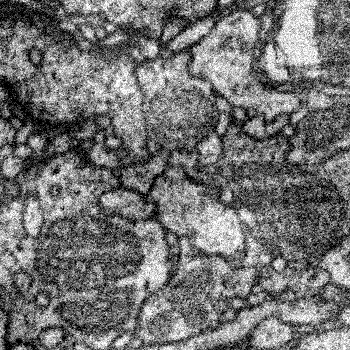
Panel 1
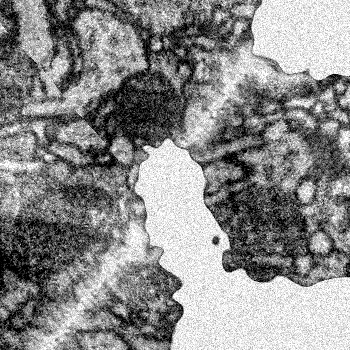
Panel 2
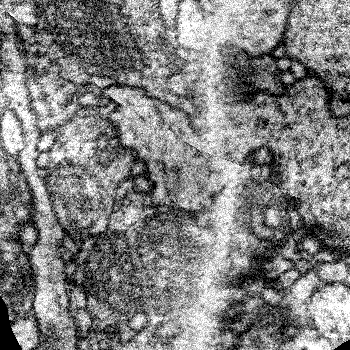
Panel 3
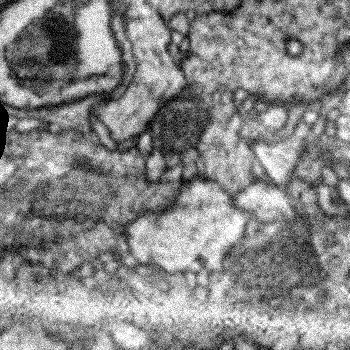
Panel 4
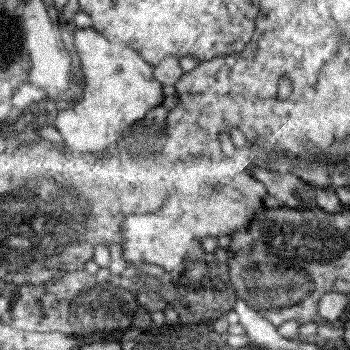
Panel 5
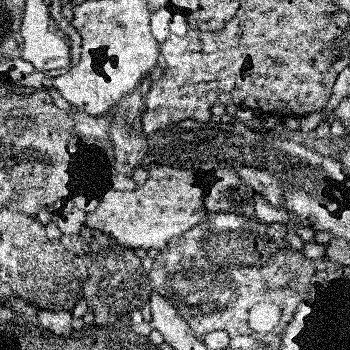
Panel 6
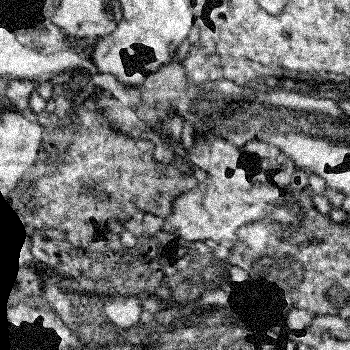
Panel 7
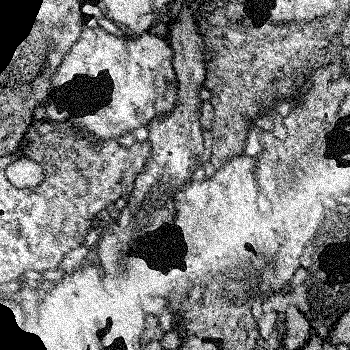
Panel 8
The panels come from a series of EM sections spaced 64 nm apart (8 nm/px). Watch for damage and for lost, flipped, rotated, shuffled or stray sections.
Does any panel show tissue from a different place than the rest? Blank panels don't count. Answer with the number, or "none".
none

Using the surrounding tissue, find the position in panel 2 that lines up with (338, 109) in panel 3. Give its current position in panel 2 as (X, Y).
(226, 33)

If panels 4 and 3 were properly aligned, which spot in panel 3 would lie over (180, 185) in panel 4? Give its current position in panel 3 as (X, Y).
(177, 113)

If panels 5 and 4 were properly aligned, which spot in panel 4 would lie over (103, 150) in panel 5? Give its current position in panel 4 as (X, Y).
(140, 136)

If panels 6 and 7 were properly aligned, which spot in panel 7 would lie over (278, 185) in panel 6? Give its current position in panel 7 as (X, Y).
(314, 145)

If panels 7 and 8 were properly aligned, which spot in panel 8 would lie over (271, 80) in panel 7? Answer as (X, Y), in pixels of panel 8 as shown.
(105, 213)

